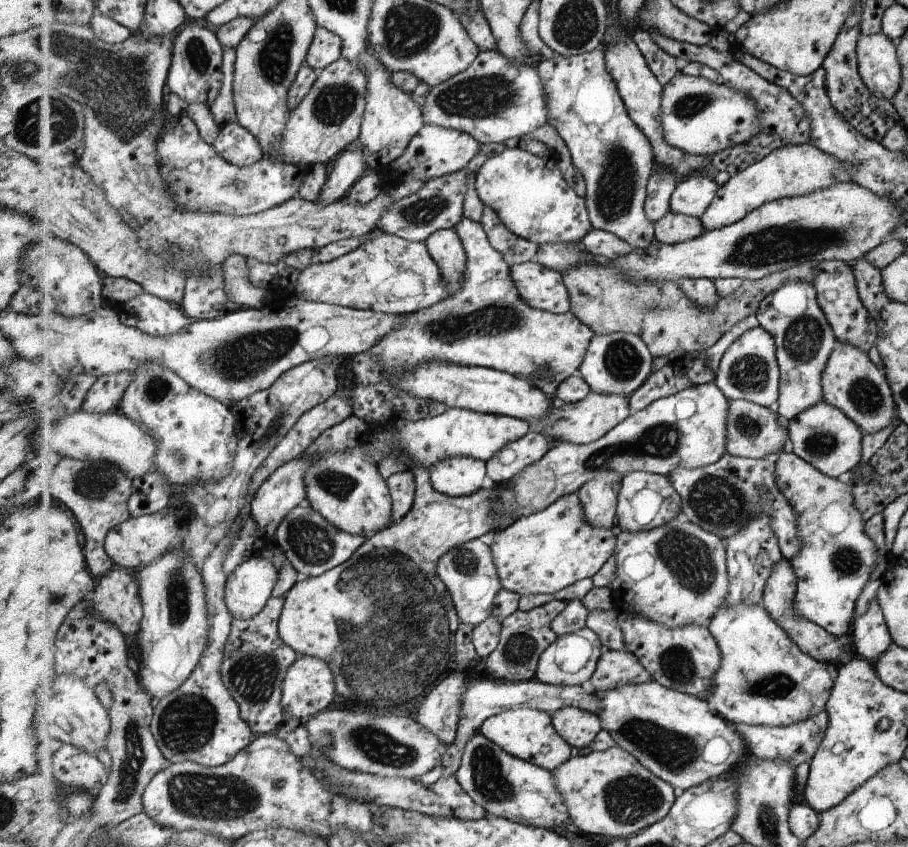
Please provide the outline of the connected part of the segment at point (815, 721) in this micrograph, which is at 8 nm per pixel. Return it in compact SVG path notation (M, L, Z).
M825 710L817 714L815 718L790 724L789 726L765 726L738 723L739 732L748 745L750 755L757 756L761 760L789 760L793 768L800 764L812 762L817 752L820 751L821 743L824 742L829 726L829 713Z

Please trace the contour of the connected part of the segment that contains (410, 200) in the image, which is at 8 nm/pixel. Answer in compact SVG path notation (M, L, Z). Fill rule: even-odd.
M459 170L447 176L429 180L417 191L417 194L393 202L391 208L381 216L377 224L379 231L413 242L426 242L429 236L441 229L456 230L457 224L464 219L463 200L467 198L467 192L469 192L469 184L467 184L469 174L473 172L467 174L467 170Z

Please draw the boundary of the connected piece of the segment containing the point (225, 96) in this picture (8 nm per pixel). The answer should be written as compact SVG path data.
M224 48L223 54L223 84L215 103L209 106L215 122L223 127L231 122L238 122L234 97L234 72L237 51Z

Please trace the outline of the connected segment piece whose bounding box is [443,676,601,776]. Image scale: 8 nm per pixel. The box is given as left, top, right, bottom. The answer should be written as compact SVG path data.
M485 676L477 680L465 692L461 722L459 722L459 748L449 748L449 752L445 754L445 760L443 760L445 762L445 776L453 776L460 769L467 744L471 742L471 738L477 734L477 731L488 718L505 710L521 707L539 709L548 712L550 715L565 707L577 707L596 715L601 714L601 700L589 686L552 685L541 682L537 678L529 681L509 682Z

